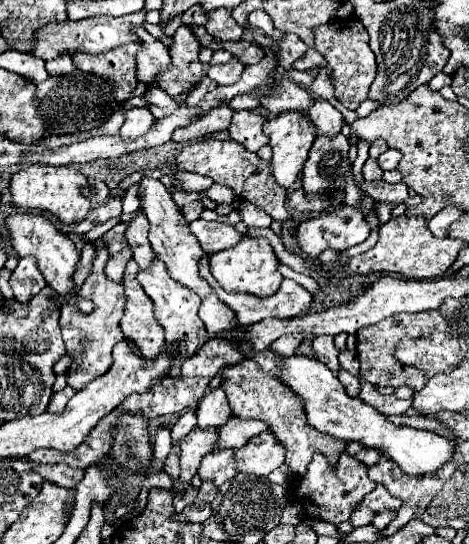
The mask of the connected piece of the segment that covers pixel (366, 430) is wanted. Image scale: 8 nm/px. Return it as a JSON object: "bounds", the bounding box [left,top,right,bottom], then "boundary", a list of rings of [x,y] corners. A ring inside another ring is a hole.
{"bounds":[238,341,452,475],"boundary":[[[248,341],[240,343],[238,351],[246,359],[256,361],[264,373],[282,381],[286,387],[290,387],[302,399],[308,423],[314,429],[318,429],[320,433],[328,433],[342,441],[360,441],[364,447],[374,447],[380,453],[388,453],[392,457],[392,461],[400,465],[400,469],[404,469],[406,473],[412,473],[412,475],[434,473],[436,469],[440,469],[440,465],[448,463],[448,457],[452,457],[452,441],[448,441],[446,437],[440,437],[432,431],[420,431],[420,429],[412,429],[406,425],[388,423],[384,419],[384,415],[378,413],[374,407],[362,403],[358,397],[356,399],[348,397],[344,393],[344,387],[338,381],[338,377],[314,357],[304,357],[304,355],[286,357],[272,349],[254,351],[252,343],[248,343]]]}

